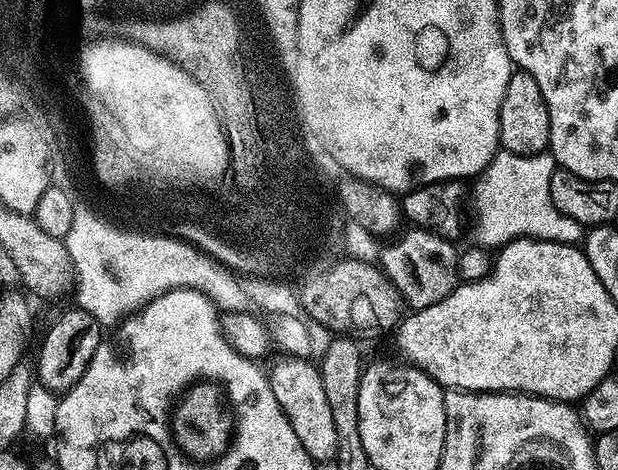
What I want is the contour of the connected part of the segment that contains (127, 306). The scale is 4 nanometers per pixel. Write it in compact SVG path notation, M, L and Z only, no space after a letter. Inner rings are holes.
M78 208L75 212L75 220L71 220L71 232L67 232L67 236L63 239L67 252L69 253L69 261L73 264L73 274L75 275L75 294L77 290L77 302L75 302L76 309L86 310L91 316L95 316L95 320L103 328L113 328L118 325L126 316L138 311L145 306L147 302L153 302L159 296L163 296L169 290L188 290L190 286L201 286L201 295L208 299L217 307L218 311L228 312L230 314L243 313L251 314L260 311L261 306L261 286L263 286L262 279L257 277L245 277L238 273L233 273L226 266L222 266L210 255L200 252L196 246L189 242L185 242L181 238L173 237L169 242L157 242L156 232L134 232L128 229L122 229L118 225L114 225L112 221L100 218L97 214L92 214L89 210Z

